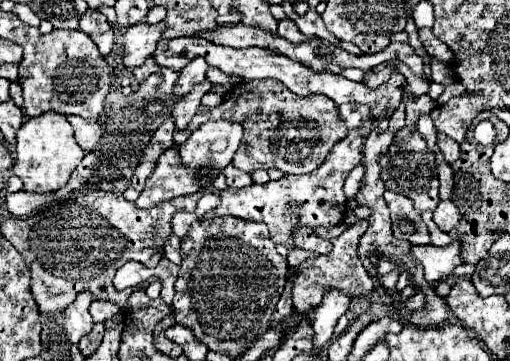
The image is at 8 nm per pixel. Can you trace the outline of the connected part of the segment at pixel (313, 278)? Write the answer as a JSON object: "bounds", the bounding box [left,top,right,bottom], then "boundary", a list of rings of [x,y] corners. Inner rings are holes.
{"bounds":[287,220,373,314],"boundary":[[[357,220],[355,224],[351,224],[341,236],[337,236],[331,244],[331,252],[327,256],[317,256],[317,258],[309,258],[305,260],[301,266],[289,268],[287,270],[287,280],[293,282],[293,308],[301,314],[307,314],[311,310],[315,310],[321,300],[323,294],[327,290],[339,290],[343,294],[347,294],[349,298],[355,296],[369,296],[373,292],[373,282],[371,276],[367,274],[367,270],[361,264],[361,258],[357,254],[357,244],[359,238],[365,234],[369,222],[367,220]]]}

